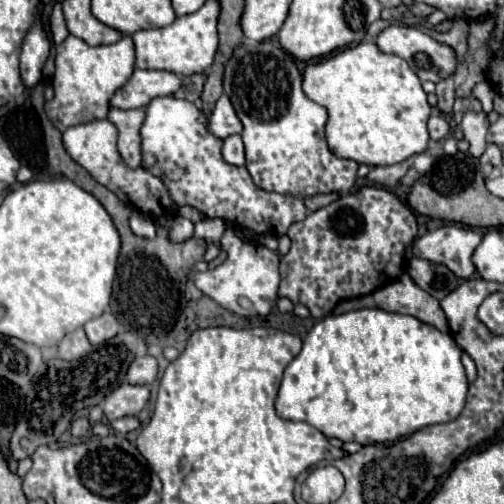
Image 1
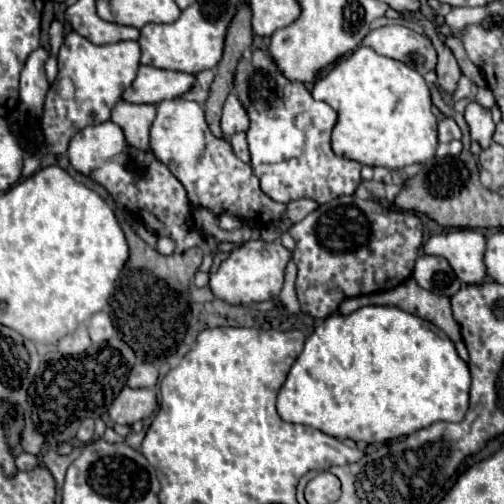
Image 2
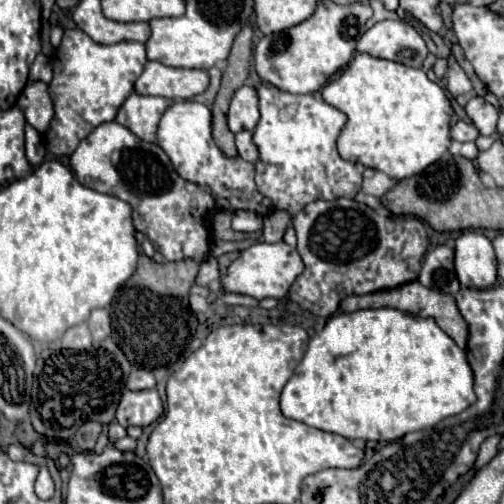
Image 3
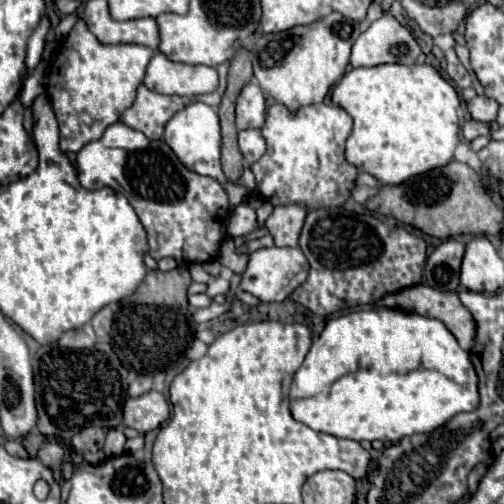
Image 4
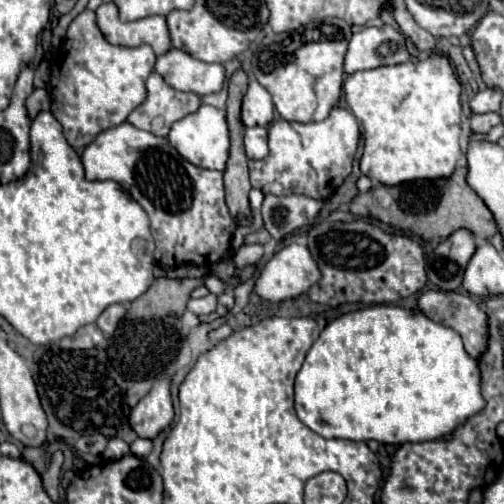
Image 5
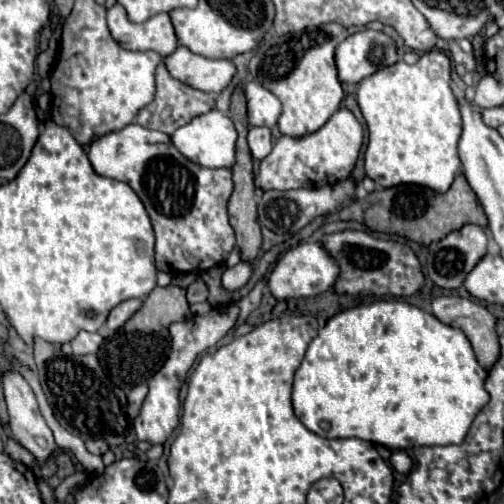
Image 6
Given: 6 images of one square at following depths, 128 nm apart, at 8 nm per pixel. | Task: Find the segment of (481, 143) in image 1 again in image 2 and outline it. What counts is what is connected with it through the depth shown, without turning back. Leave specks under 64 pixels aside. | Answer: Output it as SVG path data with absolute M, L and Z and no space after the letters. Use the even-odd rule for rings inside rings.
M470 102L466 106L466 122L470 126L470 134L472 134L472 140L480 142L482 148L488 148L490 142L492 142L492 134L494 134L494 128L496 124L492 122L492 116L490 116L490 110L480 106L478 102Z

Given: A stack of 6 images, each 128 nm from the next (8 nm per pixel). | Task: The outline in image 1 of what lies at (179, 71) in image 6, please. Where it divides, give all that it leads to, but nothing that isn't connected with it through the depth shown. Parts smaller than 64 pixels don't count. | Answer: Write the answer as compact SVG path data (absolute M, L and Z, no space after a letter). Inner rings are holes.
M134 70L132 78L126 86L122 86L110 106L130 110L130 108L144 108L150 104L152 98L158 96L172 96L180 90L182 78L174 72L158 72L158 70Z

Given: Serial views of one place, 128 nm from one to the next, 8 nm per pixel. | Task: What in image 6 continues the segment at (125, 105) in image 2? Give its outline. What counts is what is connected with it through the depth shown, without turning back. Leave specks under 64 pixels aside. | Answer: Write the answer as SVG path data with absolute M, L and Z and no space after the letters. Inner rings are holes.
M160 62L156 68L156 98L152 100L152 104L148 104L146 108L142 108L138 112L136 122L144 128L172 134L176 128L188 124L188 120L192 120L204 112L210 112L212 108L214 108L214 96L212 94L196 90L196 88L172 78L170 72L166 70L166 66Z

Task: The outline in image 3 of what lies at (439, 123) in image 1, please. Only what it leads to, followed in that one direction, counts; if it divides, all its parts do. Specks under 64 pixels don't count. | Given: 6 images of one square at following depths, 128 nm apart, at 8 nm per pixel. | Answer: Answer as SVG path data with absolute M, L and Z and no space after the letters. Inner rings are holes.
M454 122L452 124L452 130L450 130L450 136L452 140L458 140L458 142L468 142L468 140L476 140L480 136L478 128L474 124L468 124L468 122Z

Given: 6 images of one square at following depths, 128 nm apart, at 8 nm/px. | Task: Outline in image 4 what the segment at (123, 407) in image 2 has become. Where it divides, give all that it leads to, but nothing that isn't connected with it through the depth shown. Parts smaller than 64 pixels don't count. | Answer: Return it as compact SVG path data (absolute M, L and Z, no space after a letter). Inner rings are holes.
M146 392L138 398L128 398L124 404L124 424L146 434L166 422L170 416L170 406L162 392Z

